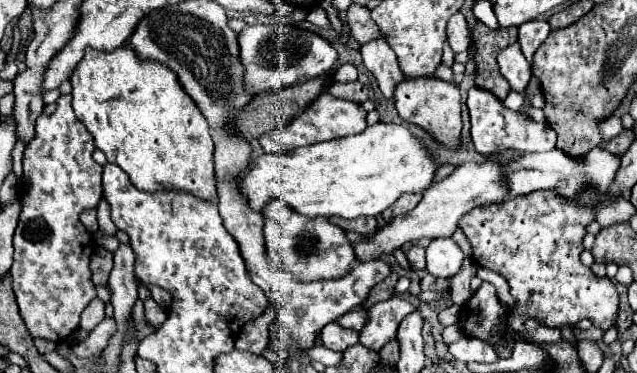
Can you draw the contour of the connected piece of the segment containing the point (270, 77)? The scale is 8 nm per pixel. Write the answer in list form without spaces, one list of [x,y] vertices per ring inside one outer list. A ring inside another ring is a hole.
[[[245,26],[237,34],[237,40],[245,68],[245,92],[251,96],[259,94],[261,90],[283,90],[293,86],[295,82],[325,76],[335,68],[337,62],[337,52],[327,40],[293,26]]]

